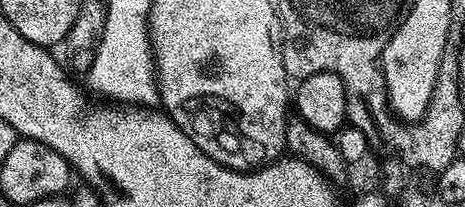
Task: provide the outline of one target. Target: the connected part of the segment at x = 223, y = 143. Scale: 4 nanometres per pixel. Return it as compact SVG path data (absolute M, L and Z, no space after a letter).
M190 94L190 98L182 98L174 110L164 112L182 129L184 136L188 136L188 140L200 148L200 152L222 166L249 172L271 161L270 150L266 150L258 138L250 138L250 134L242 130L242 114L238 114L238 106L234 106L234 102L226 102L226 98L218 98L218 94Z

